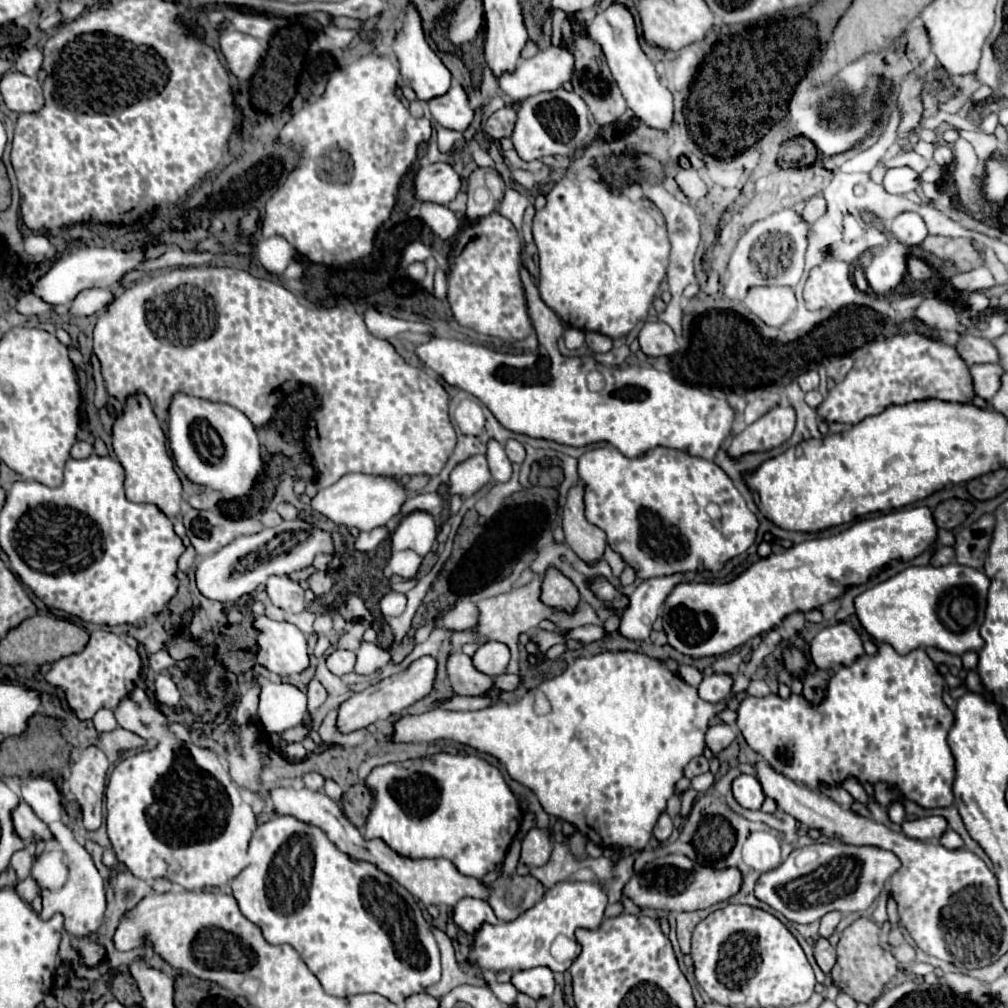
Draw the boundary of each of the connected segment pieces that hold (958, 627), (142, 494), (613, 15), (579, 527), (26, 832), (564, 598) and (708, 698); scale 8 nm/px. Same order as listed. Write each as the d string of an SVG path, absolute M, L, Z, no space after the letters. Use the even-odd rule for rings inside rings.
M947 564L947 566L911 566L889 580L865 590L855 598L855 614L861 626L875 642L891 644L899 654L909 654L917 648L939 648L949 654L965 654L969 650L979 652L983 648L983 638L979 636L979 628L985 618L987 606L987 588L989 578L985 572L961 566L961 564Z
M145 396L129 398L123 406L123 416L113 424L113 450L125 468L125 494L131 502L155 504L167 518L175 518L181 512L183 484L175 472L175 462L167 448L167 436L161 422L153 414L153 408Z
M613 4L607 10L599 12L589 24L589 36L597 44L601 44L611 74L617 80L623 98L627 100L627 106L635 112L635 116L649 128L669 130L673 124L673 94L661 84L653 62L639 48L635 22L629 10L619 4Z
M575 486L567 494L563 508L563 530L571 550L589 566L599 562L605 552L605 532L589 524L583 514L583 486Z
M21 800L19 806L11 812L11 820L13 820L13 828L15 834L19 834L19 838L23 838L25 842L33 842L37 840L51 840L51 834L47 830L47 826L33 814L33 810Z
M551 566L547 568L545 578L543 578L541 600L549 606L557 606L571 612L579 604L579 590L563 572Z
M713 674L713 676L703 678L703 682L699 684L699 696L705 702L715 704L731 692L731 686L733 686L733 680L729 674Z

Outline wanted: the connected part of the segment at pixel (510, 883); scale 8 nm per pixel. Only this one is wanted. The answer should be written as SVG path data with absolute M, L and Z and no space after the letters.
M513 874L509 880L499 878L493 882L491 890L493 892L489 896L489 904L501 922L515 920L531 906L535 906L545 894L543 884L531 874L527 876Z

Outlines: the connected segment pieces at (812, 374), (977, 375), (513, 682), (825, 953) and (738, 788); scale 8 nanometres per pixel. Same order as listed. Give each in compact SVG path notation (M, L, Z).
M809 370L805 374L799 376L799 386L803 392L811 392L819 388L819 372L817 370Z
M973 364L969 368L969 374L973 378L975 394L983 400L991 400L999 390L999 378L1003 374L1003 368L999 364Z
M501 674L501 676L495 678L495 684L493 684L493 686L495 686L497 690L515 690L519 682L521 682L519 676L513 676L513 674Z
M817 938L813 952L815 952L815 960L821 966L821 970L829 974L831 968L835 966L835 948L825 938Z
M741 774L733 780L733 796L743 808L749 808L749 810L759 810L765 800L759 780L749 774Z

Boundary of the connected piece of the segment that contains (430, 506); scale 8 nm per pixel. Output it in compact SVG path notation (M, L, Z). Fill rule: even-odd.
M431 492L431 494L415 494L415 496L411 496L405 502L405 506L403 506L403 514L415 512L415 510L423 510L423 512L431 512L431 514L441 512L441 498L439 498L439 494Z

